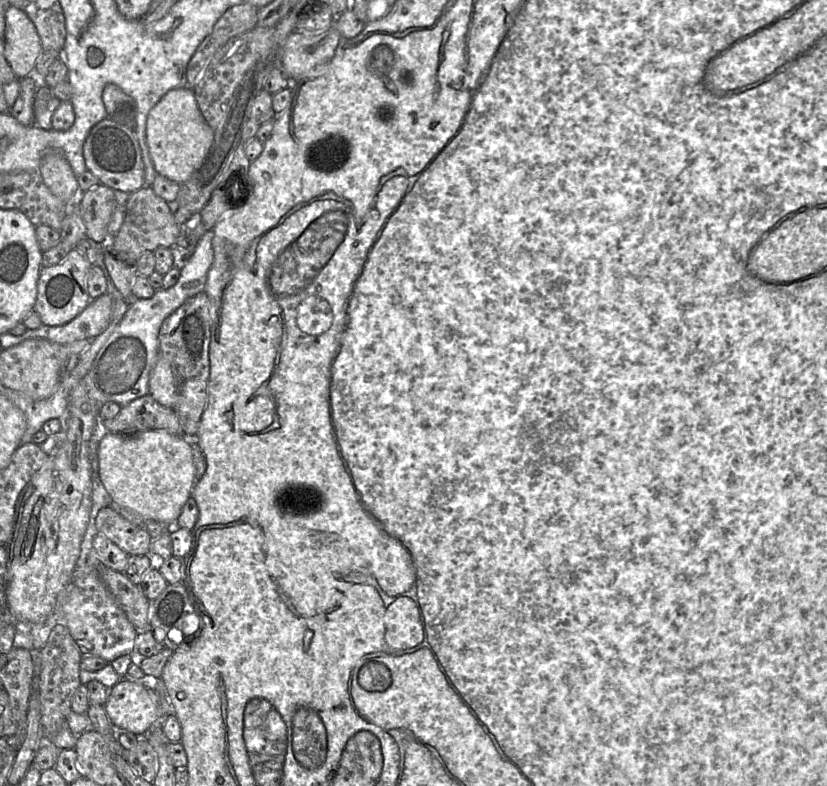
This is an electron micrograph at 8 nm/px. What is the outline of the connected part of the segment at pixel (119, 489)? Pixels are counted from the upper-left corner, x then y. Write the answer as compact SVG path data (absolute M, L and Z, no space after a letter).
M98 420L99 476L113 503L166 524L174 524L195 486L191 440L166 430L144 430L133 435L101 430Z

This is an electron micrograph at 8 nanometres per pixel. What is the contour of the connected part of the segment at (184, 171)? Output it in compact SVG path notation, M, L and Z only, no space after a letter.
M190 87L168 91L149 111L146 143L157 174L178 184L186 182L207 155L213 130L205 121Z

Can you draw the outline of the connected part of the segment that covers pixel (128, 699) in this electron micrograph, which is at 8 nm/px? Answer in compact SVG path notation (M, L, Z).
M121 678L108 691L108 698L103 705L116 730L126 730L137 736L145 736L152 730L153 724L159 718L159 696L153 689L142 684Z

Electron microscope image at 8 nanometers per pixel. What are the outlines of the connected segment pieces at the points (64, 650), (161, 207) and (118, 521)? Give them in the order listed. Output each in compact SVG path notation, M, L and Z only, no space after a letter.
M58 622L40 650L40 673L36 677L36 690L41 704L41 727L43 737L54 737L66 724L72 711L71 701L76 689L81 685L80 661L82 653L73 640L65 624Z
M144 186L128 193L124 204L124 221L119 231L110 238L110 244L117 252L115 256L129 264L136 264L145 251L172 247L183 234L173 212L174 205L157 196L152 187Z
M111 506L99 509L96 527L129 556L150 554L152 538L148 532L129 522Z

